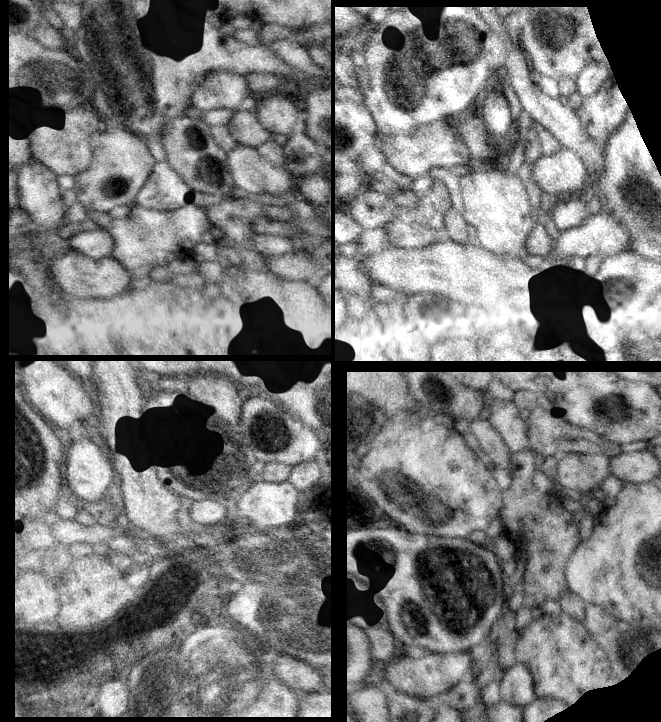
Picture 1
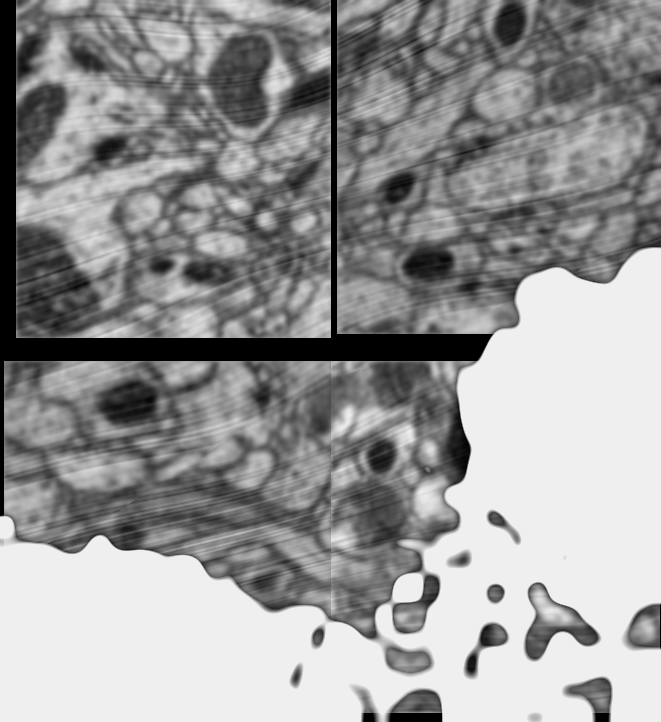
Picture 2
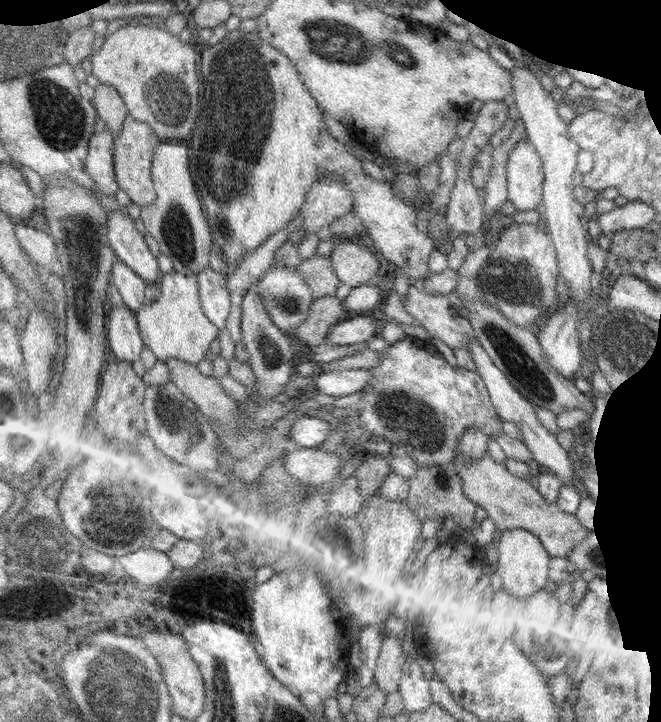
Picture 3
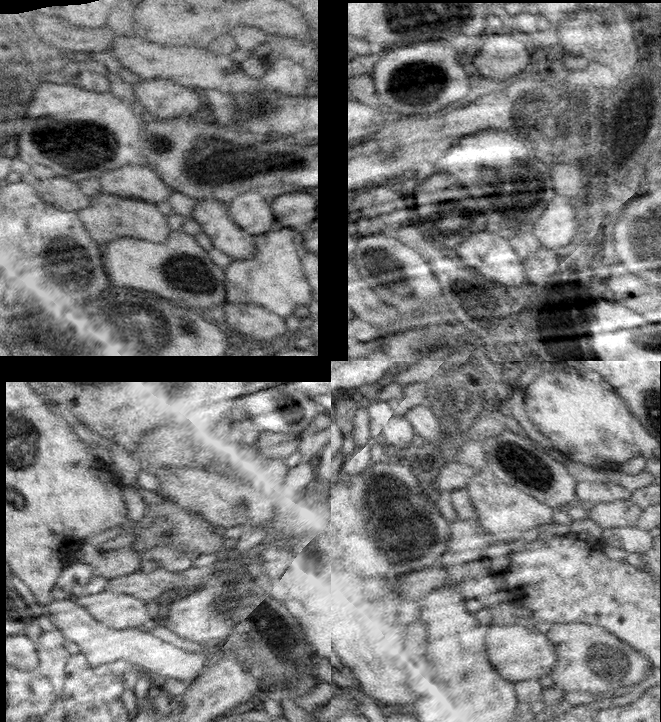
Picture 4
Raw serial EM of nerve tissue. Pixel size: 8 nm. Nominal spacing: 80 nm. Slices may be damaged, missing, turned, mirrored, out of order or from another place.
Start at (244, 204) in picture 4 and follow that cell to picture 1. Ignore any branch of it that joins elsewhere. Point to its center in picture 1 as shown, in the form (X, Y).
(98, 243)

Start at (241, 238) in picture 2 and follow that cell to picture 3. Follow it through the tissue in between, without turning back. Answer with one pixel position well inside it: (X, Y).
(288, 298)

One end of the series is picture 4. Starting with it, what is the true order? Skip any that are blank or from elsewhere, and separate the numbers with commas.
4, 3, 2, 1

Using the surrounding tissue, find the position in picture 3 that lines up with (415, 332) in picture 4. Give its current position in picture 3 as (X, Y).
(224, 430)

